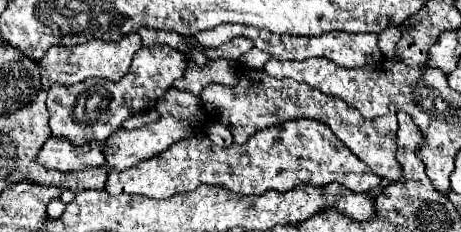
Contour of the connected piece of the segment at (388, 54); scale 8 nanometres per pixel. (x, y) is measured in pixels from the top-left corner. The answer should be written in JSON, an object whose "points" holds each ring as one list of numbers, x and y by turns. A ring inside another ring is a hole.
{"points":[[396,26,386,28,382,34,378,34,378,40,380,40,378,46,380,46,384,58,386,58,386,60,396,60,396,58,398,58,398,54,396,54,396,44,398,44,398,40,400,40,400,30,398,30]]}

